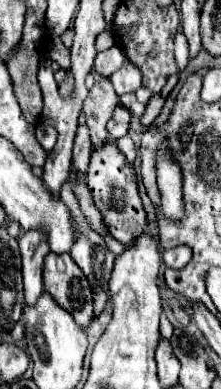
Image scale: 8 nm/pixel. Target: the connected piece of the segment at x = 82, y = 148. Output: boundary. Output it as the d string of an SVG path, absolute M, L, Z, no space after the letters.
M80 125L78 131L76 131L76 139L74 139L74 157L72 157L72 165L78 169L80 175L84 175L84 173L88 171L90 153L92 153L92 143L90 143L88 125Z

